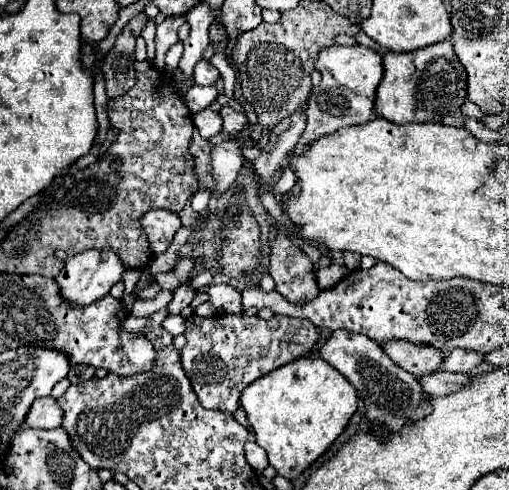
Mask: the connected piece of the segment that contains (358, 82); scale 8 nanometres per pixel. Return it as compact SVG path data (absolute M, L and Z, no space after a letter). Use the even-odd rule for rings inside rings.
M331 45L327 49L321 49L321 53L317 55L315 69L321 73L321 81L311 89L307 107L307 127L297 145L289 151L291 157L295 157L297 153L305 153L305 149L313 141L317 141L317 137L327 137L337 129L363 125L375 119L373 111L375 91L383 77L383 63L377 51L363 45L351 45L351 47Z

